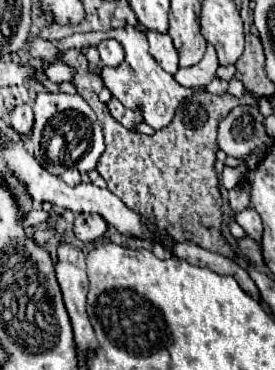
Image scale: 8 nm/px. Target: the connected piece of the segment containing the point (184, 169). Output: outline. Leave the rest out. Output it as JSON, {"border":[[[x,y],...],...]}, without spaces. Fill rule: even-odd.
{"border":[[[35,38],[31,42],[31,56],[33,58],[39,58],[43,60],[45,64],[49,62],[55,62],[55,60],[63,60],[65,64],[69,66],[75,66],[77,68],[77,76],[75,76],[75,86],[79,90],[79,94],[85,98],[85,102],[95,110],[101,126],[103,126],[103,132],[105,132],[105,152],[103,156],[99,158],[99,164],[97,164],[97,172],[105,178],[107,182],[107,188],[119,196],[127,208],[131,208],[133,212],[137,212],[139,216],[143,216],[149,224],[157,226],[159,230],[167,232],[167,242],[161,240],[161,244],[165,244],[165,250],[173,250],[175,244],[179,242],[191,242],[191,244],[197,244],[205,250],[211,250],[211,252],[217,252],[225,258],[235,258],[237,252],[233,250],[233,246],[227,242],[227,238],[223,236],[221,232],[221,220],[223,220],[223,198],[221,198],[221,190],[217,188],[219,180],[217,180],[217,172],[215,172],[215,152],[217,152],[217,124],[239,104],[255,104],[257,100],[249,94],[241,96],[241,98],[235,98],[231,94],[223,94],[223,96],[215,96],[215,94],[209,94],[207,90],[199,90],[197,94],[193,94],[191,98],[187,98],[185,102],[179,104],[177,112],[175,112],[175,118],[173,122],[167,126],[167,128],[161,128],[157,130],[155,134],[147,136],[147,134],[141,134],[141,132],[131,132],[127,128],[123,128],[123,124],[119,124],[109,112],[107,112],[107,104],[99,102],[97,94],[101,92],[103,88],[103,80],[95,74],[89,72],[89,64],[87,64],[87,58],[81,54],[81,50],[67,50],[65,54],[57,56],[57,46],[51,44],[49,40],[43,40],[43,38]]]}

